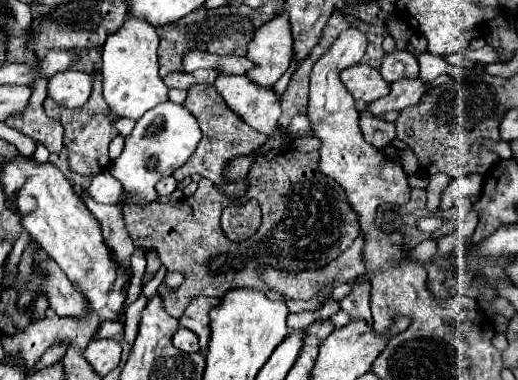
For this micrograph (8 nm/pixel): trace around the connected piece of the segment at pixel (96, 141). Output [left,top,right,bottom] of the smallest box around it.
[45,71,119,175]

